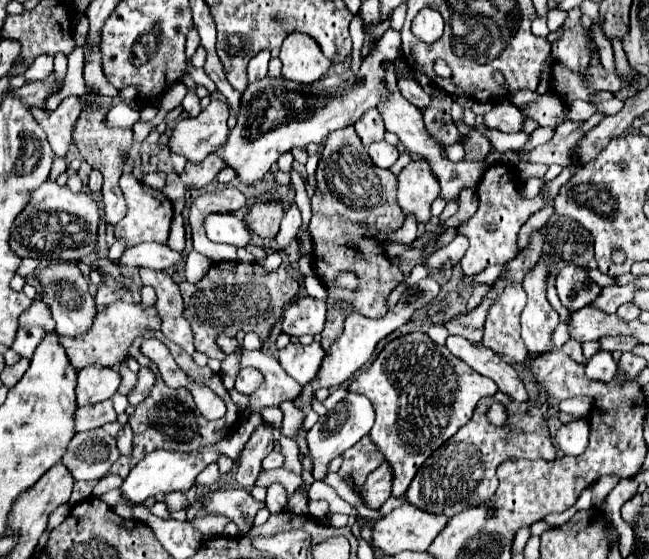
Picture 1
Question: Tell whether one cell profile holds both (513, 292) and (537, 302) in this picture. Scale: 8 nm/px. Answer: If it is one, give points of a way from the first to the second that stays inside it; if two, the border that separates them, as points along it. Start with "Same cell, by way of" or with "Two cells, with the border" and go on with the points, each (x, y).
Two cells, with the border (522, 283), (527, 294), (527, 302), (520, 318), (521, 337), (530, 356)

